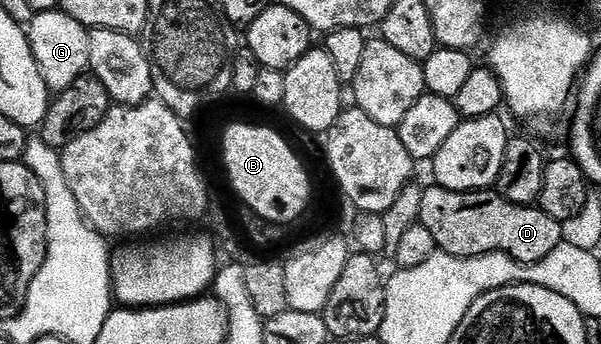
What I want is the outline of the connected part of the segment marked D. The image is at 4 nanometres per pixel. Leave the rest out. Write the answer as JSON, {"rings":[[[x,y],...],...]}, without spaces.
{"rings":[[[427,187],[420,202],[420,222],[436,238],[438,251],[460,258],[507,252],[517,264],[537,264],[564,241],[563,221],[548,218],[537,206],[516,206],[494,190],[457,192]]]}

